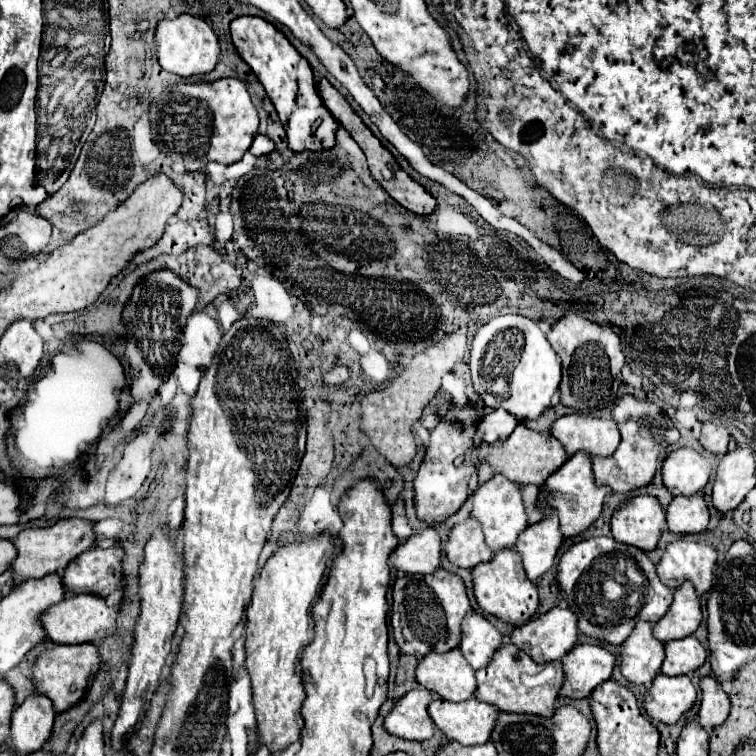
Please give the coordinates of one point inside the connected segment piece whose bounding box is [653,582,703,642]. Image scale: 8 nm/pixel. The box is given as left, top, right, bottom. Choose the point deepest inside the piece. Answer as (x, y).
(684, 616)

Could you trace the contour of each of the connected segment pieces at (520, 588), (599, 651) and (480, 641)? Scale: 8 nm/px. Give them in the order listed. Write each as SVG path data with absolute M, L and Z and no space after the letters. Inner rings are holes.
M511 548L495 552L491 562L475 566L471 570L471 574L473 574L475 600L477 600L479 608L485 610L487 614L491 614L491 616L495 616L507 624L521 626L527 620L531 620L531 616L537 612L537 606L539 606L537 586L535 586L535 582L531 582L525 576L523 566L519 562L519 554L511 552Z
M577 644L567 656L561 658L563 664L563 698L587 698L599 684L611 678L615 666L615 654L597 644Z
M481 614L465 616L463 640L459 644L459 650L463 652L473 670L485 668L499 646L501 646L501 632L487 618L483 618Z

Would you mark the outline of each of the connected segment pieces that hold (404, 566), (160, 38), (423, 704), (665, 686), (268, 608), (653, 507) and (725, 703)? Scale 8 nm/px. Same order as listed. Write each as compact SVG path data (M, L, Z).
M425 526L393 550L389 564L405 574L435 572L441 566L441 536L433 526Z
M181 14L175 20L161 20L157 26L157 56L159 56L159 64L161 68L179 74L183 78L195 76L195 74L207 74L215 68L217 60L219 60L219 38L217 34L211 30L211 26L195 16L189 14Z
M425 688L407 692L395 702L391 712L383 720L383 728L405 740L429 740L435 734L433 720L427 714L427 706L433 700L433 694Z
M659 674L653 686L645 694L645 710L651 720L663 724L675 724L685 710L693 706L697 690L689 676L665 676Z
M329 534L281 544L255 580L253 602L247 610L245 668L253 688L257 744L267 746L271 754L295 744L303 728L301 704L305 700L305 690L301 684L303 670L299 658L303 648L311 642L309 612L311 604L317 600L329 558L333 558L333 542Z
M653 496L625 500L611 518L611 534L617 542L639 550L655 550L665 526L665 510Z
M701 678L699 682L701 688L701 708L699 708L699 722L705 728L715 728L719 724L723 724L729 716L729 696L725 694L725 690L721 688L721 684L713 678Z

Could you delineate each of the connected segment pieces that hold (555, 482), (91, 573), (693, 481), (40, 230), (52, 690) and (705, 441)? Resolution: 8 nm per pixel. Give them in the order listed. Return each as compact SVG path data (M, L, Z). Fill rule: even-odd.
M579 452L579 454L573 454L571 458L567 458L567 462L557 472L553 472L543 482L543 486L539 486L537 506L541 510L541 516L547 516L547 512L555 510L559 524L561 524L563 538L575 538L575 536L583 534L599 518L607 494L609 494L609 488L595 484L593 470L591 470L591 458L583 452Z
M89 548L65 568L63 584L69 594L109 596L123 582L123 548Z
M679 448L663 460L663 484L673 496L697 494L711 476L711 460L693 448Z
M19 212L15 218L15 236L25 244L25 254L41 252L51 238L51 224L29 212Z
M55 644L39 654L39 658L33 664L33 686L35 694L43 694L51 698L57 712L63 712L71 706L75 706L87 692L87 684L97 676L101 666L101 656L95 644Z
M705 422L703 424L703 432L699 438L699 444L713 454L725 454L727 452L727 444L729 444L729 432L721 426L721 424L713 424L713 422Z

